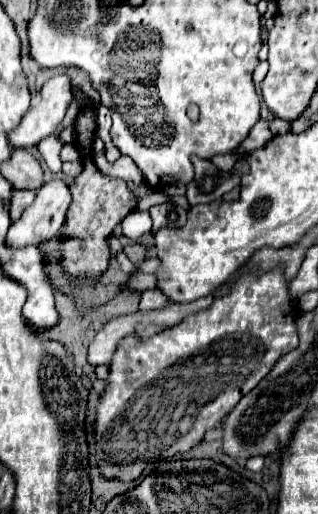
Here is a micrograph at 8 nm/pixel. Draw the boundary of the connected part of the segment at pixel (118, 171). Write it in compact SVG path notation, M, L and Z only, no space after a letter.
M102 152L102 154L96 154L94 162L96 162L98 168L100 168L104 174L108 174L108 176L122 178L122 180L134 184L134 186L142 186L142 184L144 184L144 182L140 182L140 176L142 176L140 168L138 168L128 156L120 156L114 164L110 164L110 162L106 160L104 152Z

